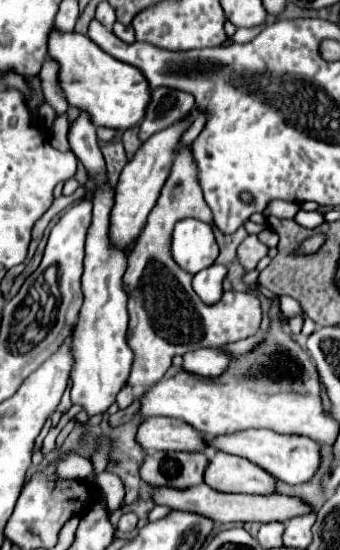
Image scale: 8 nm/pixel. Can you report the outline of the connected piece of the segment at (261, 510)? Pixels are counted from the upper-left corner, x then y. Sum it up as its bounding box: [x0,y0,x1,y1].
[153,483,313,523]

